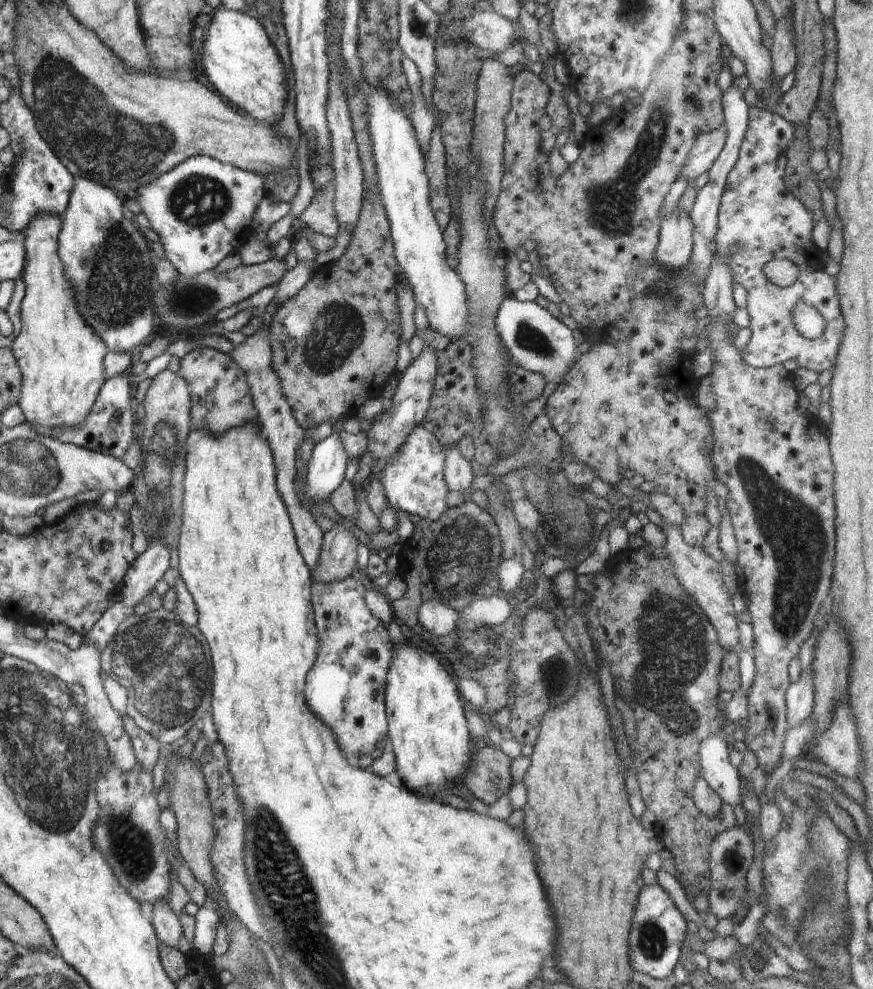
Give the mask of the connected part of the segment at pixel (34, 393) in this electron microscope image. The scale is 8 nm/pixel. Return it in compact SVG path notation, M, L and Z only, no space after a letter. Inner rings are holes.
M38 213L23 230L27 262L22 279L25 296L21 302L20 334L10 348L21 368L21 395L18 406L26 422L53 429L83 424L98 398L98 390L107 382L102 366L107 343L86 321L75 301L72 286L59 257L59 234L63 217L58 213Z

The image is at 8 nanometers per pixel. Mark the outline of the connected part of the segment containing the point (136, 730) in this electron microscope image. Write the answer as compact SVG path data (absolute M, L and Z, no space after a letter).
M128 714L123 716L122 722L125 733L130 737L138 764L147 771L152 771L158 762L162 744L151 734L140 730L140 727L135 725Z

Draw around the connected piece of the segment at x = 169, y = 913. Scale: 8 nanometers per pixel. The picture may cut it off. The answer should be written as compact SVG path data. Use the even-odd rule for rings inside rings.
M167 898L155 900L152 904L152 926L155 935L160 943L169 947L178 949L178 941L182 936L182 927L178 916L172 911L168 905Z

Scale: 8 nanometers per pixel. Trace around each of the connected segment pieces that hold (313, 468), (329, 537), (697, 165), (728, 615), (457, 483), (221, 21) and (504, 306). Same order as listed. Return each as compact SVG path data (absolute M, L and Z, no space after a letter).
M334 429L327 438L314 445L305 466L305 494L312 503L320 505L330 499L330 494L344 480L347 458Z
M338 517L335 526L323 533L323 543L316 568L311 570L314 581L331 583L352 576L356 568L358 532L347 520Z
M725 124L712 131L699 135L695 145L688 151L684 166L679 172L679 179L693 181L700 174L708 171L717 161L725 145L727 128Z
M665 521L661 524L661 530L666 536L665 557L673 566L676 578L681 587L701 606L712 626L716 629L720 646L728 651L738 652L741 649L739 643L738 621L732 607L731 597L726 592L722 581L722 567L702 547L690 546L681 536L681 527Z
M458 444L455 448L444 448L444 450L445 467L443 473L449 490L456 490L460 494L468 494L466 500L471 500L474 493L472 480L475 477L471 462L464 459L459 451Z
M224 7L218 9L203 44L202 64L206 76L235 108L248 113L262 124L274 126L283 115L289 87L282 59L272 43L270 28L253 14L231 11Z
M511 293L508 294L496 311L495 329L511 360L526 370L542 374L547 382L556 381L560 376L563 379L568 366L570 368L577 361L578 345L572 335L573 330L562 324L536 301L520 301Z

